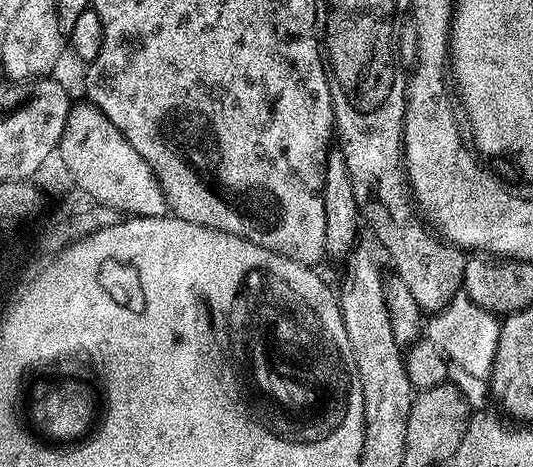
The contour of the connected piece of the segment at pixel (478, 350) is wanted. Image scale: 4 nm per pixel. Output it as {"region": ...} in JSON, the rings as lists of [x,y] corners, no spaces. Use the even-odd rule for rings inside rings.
{"region":[[[464,292],[453,295],[452,301],[437,310],[432,315],[433,327],[428,327],[428,341],[434,342],[449,359],[454,367],[457,366],[465,374],[470,374],[473,378],[488,379],[493,372],[495,364],[495,354],[499,344],[499,332],[501,322],[492,314],[488,314],[483,308],[473,301]]]}

